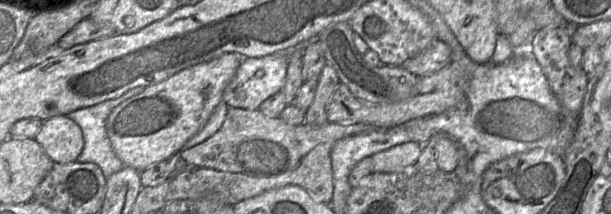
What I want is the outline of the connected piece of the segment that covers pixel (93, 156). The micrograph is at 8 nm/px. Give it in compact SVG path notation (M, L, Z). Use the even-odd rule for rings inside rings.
M135 87L116 99L77 109L67 115L81 128L84 138L83 150L76 162L95 163L106 179L125 166L113 151L107 134L106 121L116 106L141 93L144 88L146 87Z

